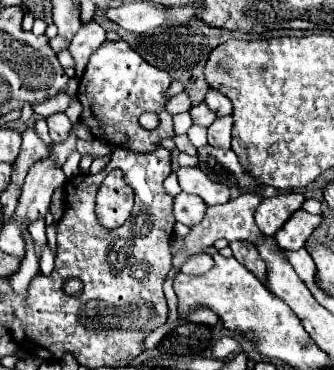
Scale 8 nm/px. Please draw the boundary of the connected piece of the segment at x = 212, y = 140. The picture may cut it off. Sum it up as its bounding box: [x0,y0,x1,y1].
[208,117,232,149]

